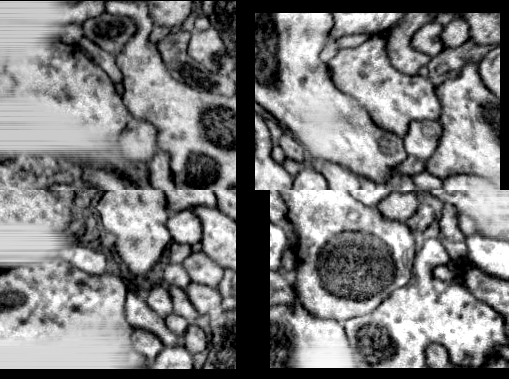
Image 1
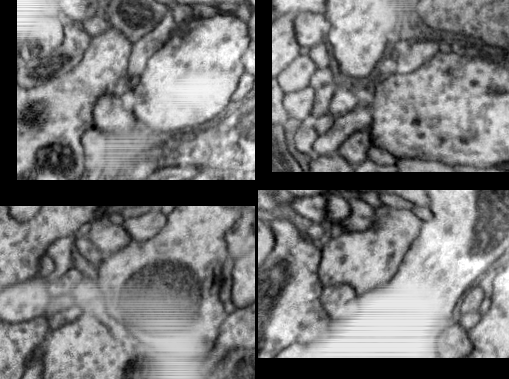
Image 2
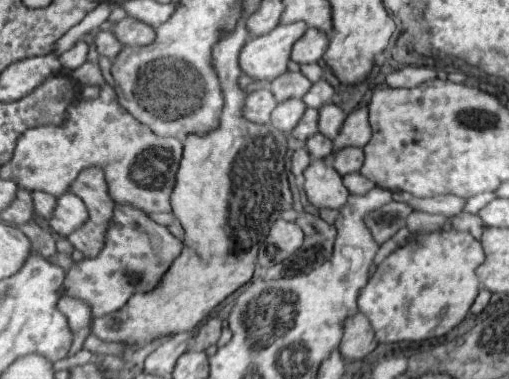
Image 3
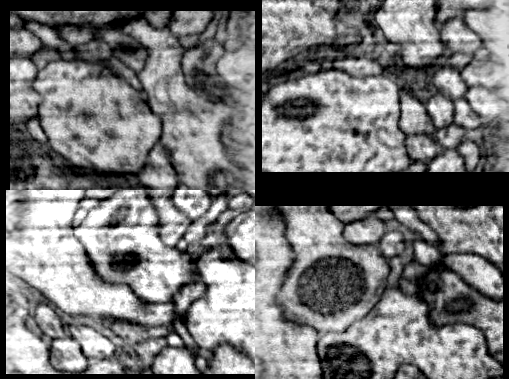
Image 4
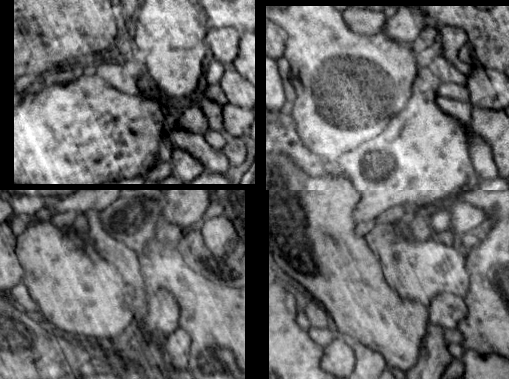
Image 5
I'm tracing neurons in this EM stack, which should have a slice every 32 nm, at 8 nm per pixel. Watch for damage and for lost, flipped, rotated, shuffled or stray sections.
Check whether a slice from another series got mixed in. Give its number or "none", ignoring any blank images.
none

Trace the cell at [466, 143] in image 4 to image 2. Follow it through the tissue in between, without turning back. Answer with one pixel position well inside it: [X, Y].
[305, 136]

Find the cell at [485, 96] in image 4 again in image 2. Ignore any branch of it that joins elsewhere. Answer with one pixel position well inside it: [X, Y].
[299, 105]

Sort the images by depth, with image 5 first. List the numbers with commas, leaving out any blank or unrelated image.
5, 2, 1, 3, 4

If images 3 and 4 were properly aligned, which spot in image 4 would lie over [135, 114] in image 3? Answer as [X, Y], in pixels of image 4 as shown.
[366, 311]

